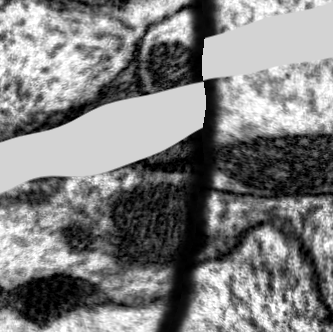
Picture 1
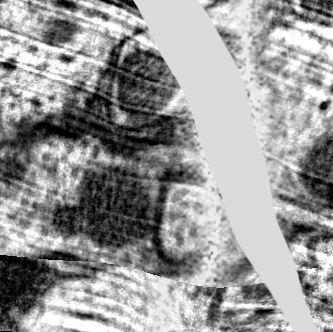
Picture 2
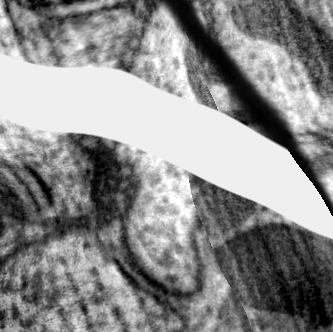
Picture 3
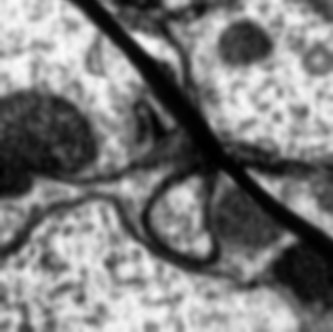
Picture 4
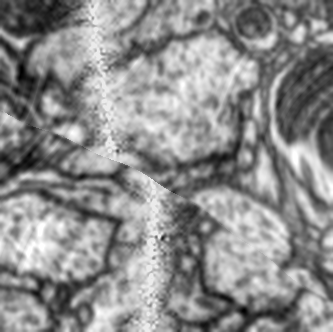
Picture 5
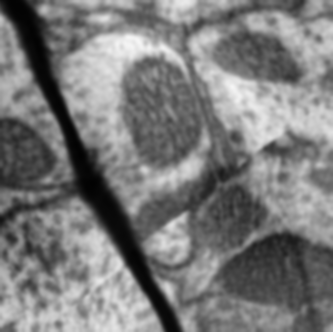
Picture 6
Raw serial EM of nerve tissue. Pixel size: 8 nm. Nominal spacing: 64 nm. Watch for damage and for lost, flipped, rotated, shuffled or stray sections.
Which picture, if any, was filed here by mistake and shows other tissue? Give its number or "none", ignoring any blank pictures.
5

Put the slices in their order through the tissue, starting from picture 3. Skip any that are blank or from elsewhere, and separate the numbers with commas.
3, 6, 4, 2, 1

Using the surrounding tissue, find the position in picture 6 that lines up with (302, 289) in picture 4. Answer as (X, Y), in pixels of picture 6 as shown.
(258, 290)

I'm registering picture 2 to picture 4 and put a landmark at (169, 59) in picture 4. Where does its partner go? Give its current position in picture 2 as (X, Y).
(132, 47)

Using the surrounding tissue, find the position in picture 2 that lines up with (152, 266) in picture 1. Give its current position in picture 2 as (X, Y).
(118, 237)

